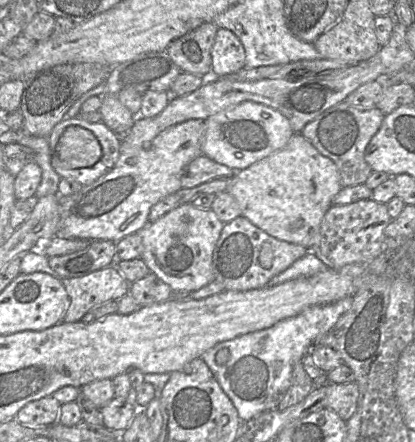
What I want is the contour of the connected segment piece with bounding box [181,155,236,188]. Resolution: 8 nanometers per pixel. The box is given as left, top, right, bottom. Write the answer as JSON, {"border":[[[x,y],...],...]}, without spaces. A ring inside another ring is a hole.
{"border":[[[199,155],[185,168],[181,185],[182,188],[193,188],[219,177],[230,179],[235,172],[232,168],[217,163],[208,156]]]}

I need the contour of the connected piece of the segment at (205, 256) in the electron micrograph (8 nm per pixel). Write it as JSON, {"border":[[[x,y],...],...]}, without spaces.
{"border":[[[191,202],[180,204],[139,231],[143,243],[141,258],[174,293],[199,290],[215,280],[213,252],[224,225],[211,208],[202,209]]]}

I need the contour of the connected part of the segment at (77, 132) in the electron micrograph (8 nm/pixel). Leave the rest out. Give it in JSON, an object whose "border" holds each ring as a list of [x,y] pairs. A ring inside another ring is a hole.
{"border":[[[68,126],[59,138],[56,152],[64,169],[80,169],[95,165],[102,156],[99,140],[88,129]]]}

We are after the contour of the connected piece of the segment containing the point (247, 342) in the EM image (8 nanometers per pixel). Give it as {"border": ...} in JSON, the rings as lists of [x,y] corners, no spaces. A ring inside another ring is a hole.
{"border":[[[346,297],[331,304],[310,307],[269,328],[219,342],[202,354],[201,358],[232,401],[242,421],[277,408],[277,398],[292,384],[294,365],[312,350],[318,339],[334,326],[351,304],[352,297]],[[221,349],[229,349],[231,354],[225,364],[216,361],[216,354]]]}

